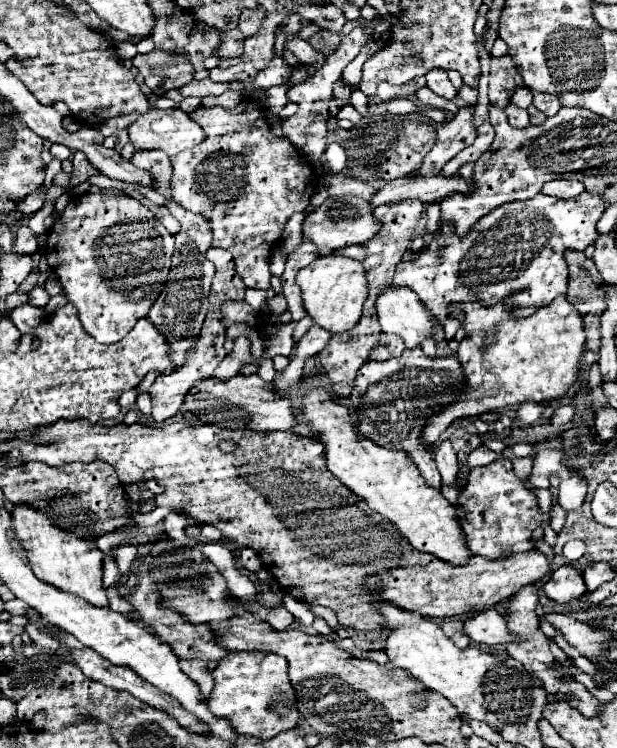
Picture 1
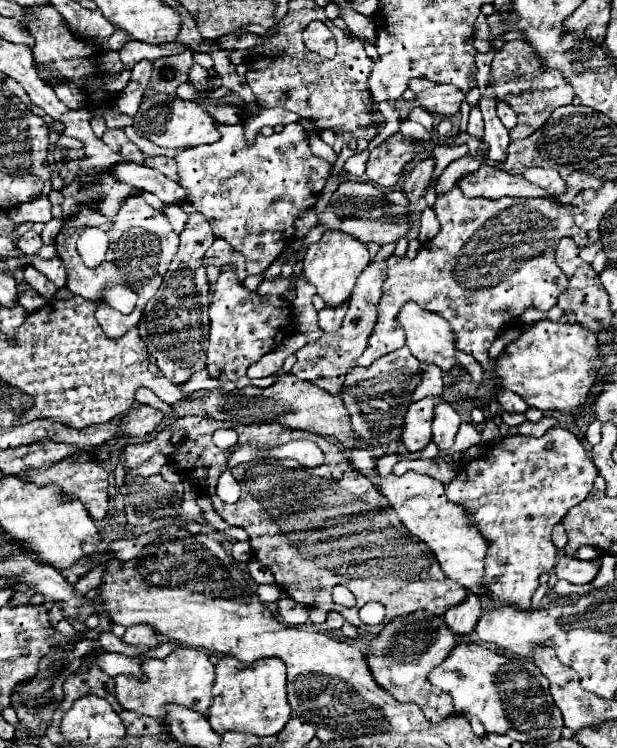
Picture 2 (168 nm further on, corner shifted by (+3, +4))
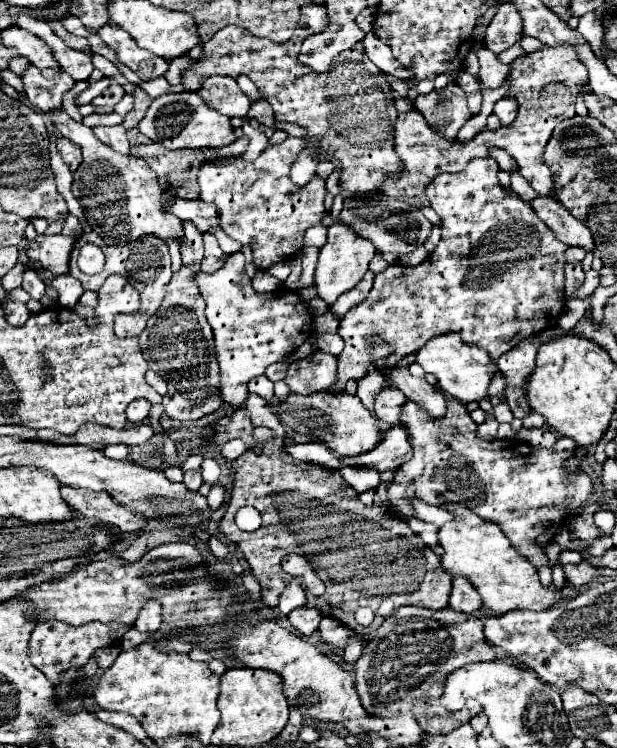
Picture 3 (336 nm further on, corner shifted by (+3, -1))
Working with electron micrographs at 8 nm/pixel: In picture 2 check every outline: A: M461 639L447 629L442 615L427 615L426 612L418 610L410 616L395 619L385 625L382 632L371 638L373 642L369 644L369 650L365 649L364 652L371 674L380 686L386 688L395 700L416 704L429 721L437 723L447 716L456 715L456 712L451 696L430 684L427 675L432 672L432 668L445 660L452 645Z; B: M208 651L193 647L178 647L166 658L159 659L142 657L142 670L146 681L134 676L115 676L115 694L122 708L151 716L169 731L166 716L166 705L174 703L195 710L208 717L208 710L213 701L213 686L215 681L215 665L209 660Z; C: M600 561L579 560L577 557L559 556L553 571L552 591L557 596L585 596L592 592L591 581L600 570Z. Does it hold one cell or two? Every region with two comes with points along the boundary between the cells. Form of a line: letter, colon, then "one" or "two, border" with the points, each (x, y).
A: one
B: one
C: two, border (553, 580), (564, 579), (575, 584), (590, 583)

